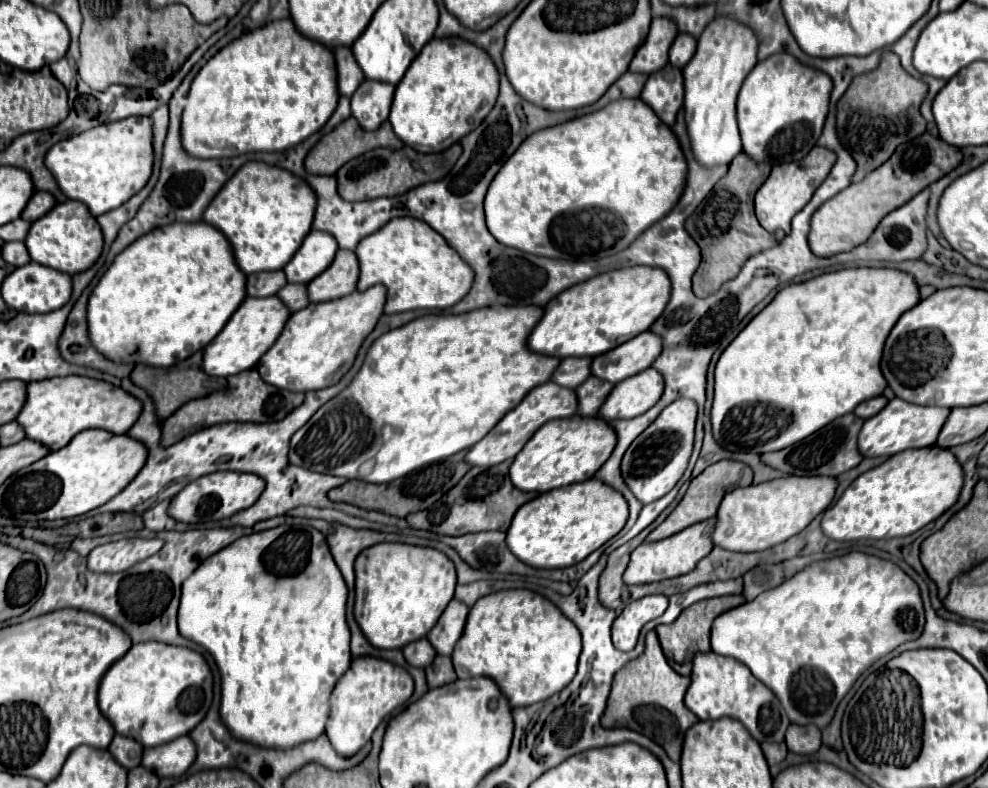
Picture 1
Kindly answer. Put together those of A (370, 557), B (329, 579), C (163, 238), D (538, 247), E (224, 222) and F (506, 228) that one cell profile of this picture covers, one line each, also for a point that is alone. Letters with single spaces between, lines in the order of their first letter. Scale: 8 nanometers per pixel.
A
B
C
D F
E

